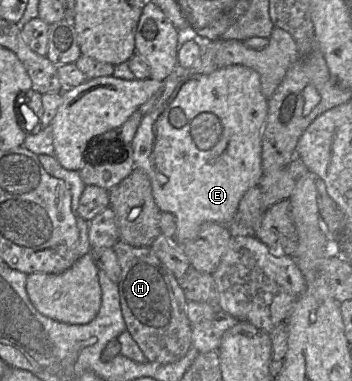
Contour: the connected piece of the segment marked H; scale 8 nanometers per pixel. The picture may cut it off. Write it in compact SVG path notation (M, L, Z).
M118 240L112 247L121 267L118 284L120 306L126 330L149 362L174 363L192 347L187 299L180 281L153 253L150 247L133 247Z

